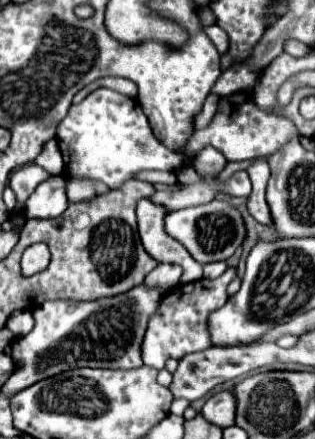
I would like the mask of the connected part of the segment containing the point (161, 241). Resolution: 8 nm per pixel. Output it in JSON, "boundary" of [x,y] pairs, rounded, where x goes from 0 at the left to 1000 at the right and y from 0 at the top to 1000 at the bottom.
{"boundary":[[[448,453],[435,467],[435,503],[441,503],[441,535],[454,549],[460,572],[498,599],[556,599],[581,608],[575,645],[613,645],[644,631],[644,604],[625,599],[594,567],[543,544],[517,526],[517,494],[524,476],[486,467],[473,453]]]}

